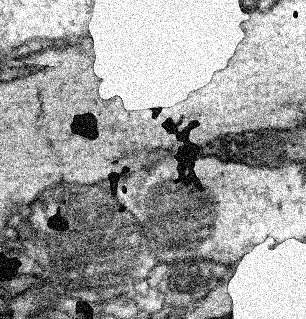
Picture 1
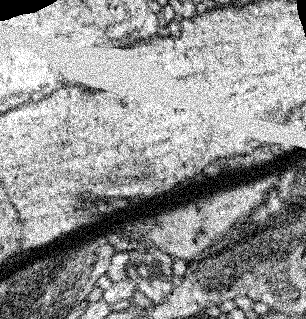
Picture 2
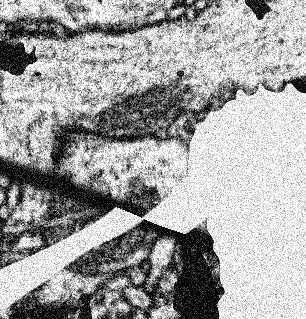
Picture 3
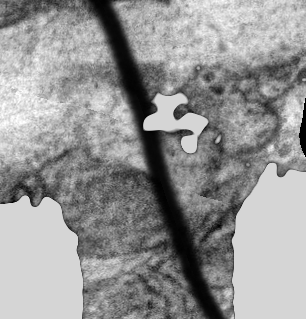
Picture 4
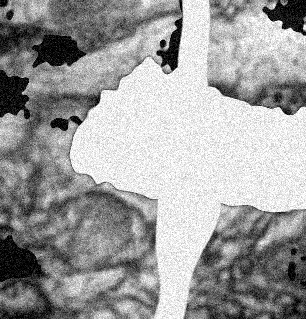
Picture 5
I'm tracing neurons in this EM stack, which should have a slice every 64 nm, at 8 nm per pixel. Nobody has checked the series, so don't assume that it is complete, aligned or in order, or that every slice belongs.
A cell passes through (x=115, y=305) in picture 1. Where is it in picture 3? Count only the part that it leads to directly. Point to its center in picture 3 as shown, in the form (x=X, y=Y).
(x=141, y=300)

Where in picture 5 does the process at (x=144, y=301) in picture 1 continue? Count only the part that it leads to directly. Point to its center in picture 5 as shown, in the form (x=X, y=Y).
(x=151, y=279)

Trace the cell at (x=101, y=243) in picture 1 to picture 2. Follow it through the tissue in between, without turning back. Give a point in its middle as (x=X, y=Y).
(x=45, y=276)

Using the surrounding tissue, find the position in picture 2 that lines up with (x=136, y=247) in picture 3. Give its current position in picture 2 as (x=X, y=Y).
(x=96, y=269)

